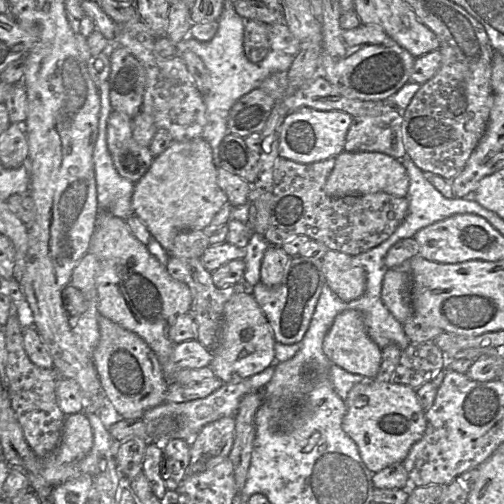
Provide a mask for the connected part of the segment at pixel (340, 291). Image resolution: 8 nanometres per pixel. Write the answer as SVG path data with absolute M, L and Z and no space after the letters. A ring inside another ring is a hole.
M329 249L321 260L326 283L341 300L356 300L365 293L366 271L352 266L352 255Z

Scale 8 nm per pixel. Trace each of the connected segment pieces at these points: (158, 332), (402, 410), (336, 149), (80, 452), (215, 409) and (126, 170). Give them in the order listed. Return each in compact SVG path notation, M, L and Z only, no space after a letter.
M103 212L96 220L89 251L99 262L96 287L98 312L123 328L139 335L154 351L169 383L192 385L215 374L210 366L177 369L171 362L174 344L169 331L178 316L188 313L191 305L189 286L170 276L163 266L130 231L126 220Z
M369 380L358 383L349 391L342 429L356 443L366 467L377 473L393 463L402 463L410 448L419 441L426 430L425 411L417 397L416 389L404 384Z
M301 107L290 112L281 124L278 154L298 163L314 163L336 157L345 151L346 135L352 119L350 114L338 110L324 111Z
M86 412L65 418L62 436L56 449L58 463L73 463L85 457L93 446L93 430Z
M275 363L264 369L262 372L240 382L225 383L205 398L181 403L164 402L158 406L148 409L142 418L146 422L162 419L164 417L175 418L178 423L178 428L176 431L171 433L169 438L182 439L190 443L205 425L223 417L235 417L242 398L253 391L262 391L262 389L271 380L274 370Z
M112 111L107 124L107 145L117 172L136 183L151 166L154 156L132 136L132 118Z

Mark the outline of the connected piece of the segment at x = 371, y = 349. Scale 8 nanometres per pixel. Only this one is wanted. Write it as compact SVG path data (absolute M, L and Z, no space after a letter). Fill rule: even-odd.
M353 309L338 314L323 340L323 352L332 364L346 371L374 379L379 371L382 350L367 334L362 314Z

